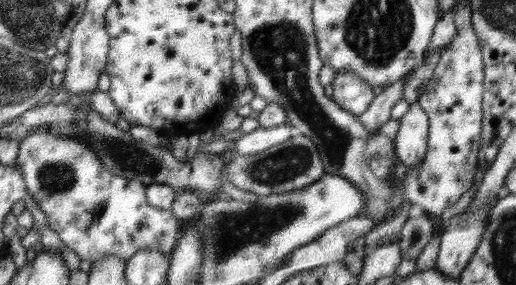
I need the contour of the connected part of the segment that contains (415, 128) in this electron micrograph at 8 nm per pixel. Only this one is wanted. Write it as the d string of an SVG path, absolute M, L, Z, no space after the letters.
M414 102L398 120L401 126L395 138L395 151L404 165L415 168L423 162L427 151L428 115L417 102Z

